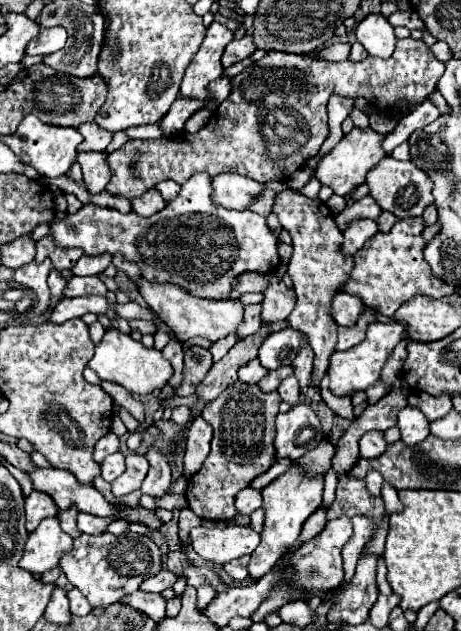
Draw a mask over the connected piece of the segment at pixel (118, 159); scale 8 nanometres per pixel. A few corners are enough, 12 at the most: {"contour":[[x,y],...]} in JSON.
{"contour":[[267,52],[197,134],[129,140],[107,192],[233,172],[287,180],[313,158],[331,94],[413,112],[443,64]]}

